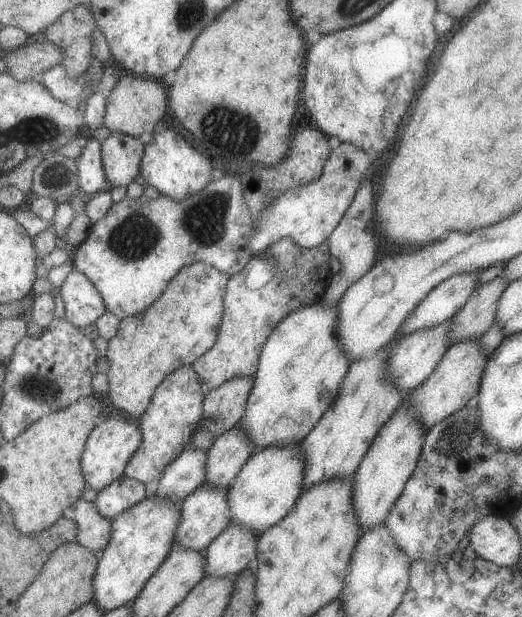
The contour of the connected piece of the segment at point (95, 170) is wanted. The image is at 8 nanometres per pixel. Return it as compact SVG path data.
M94 137L87 139L88 144L83 154L76 159L79 170L79 188L90 194L111 192L114 186L109 182L104 170L101 141Z

